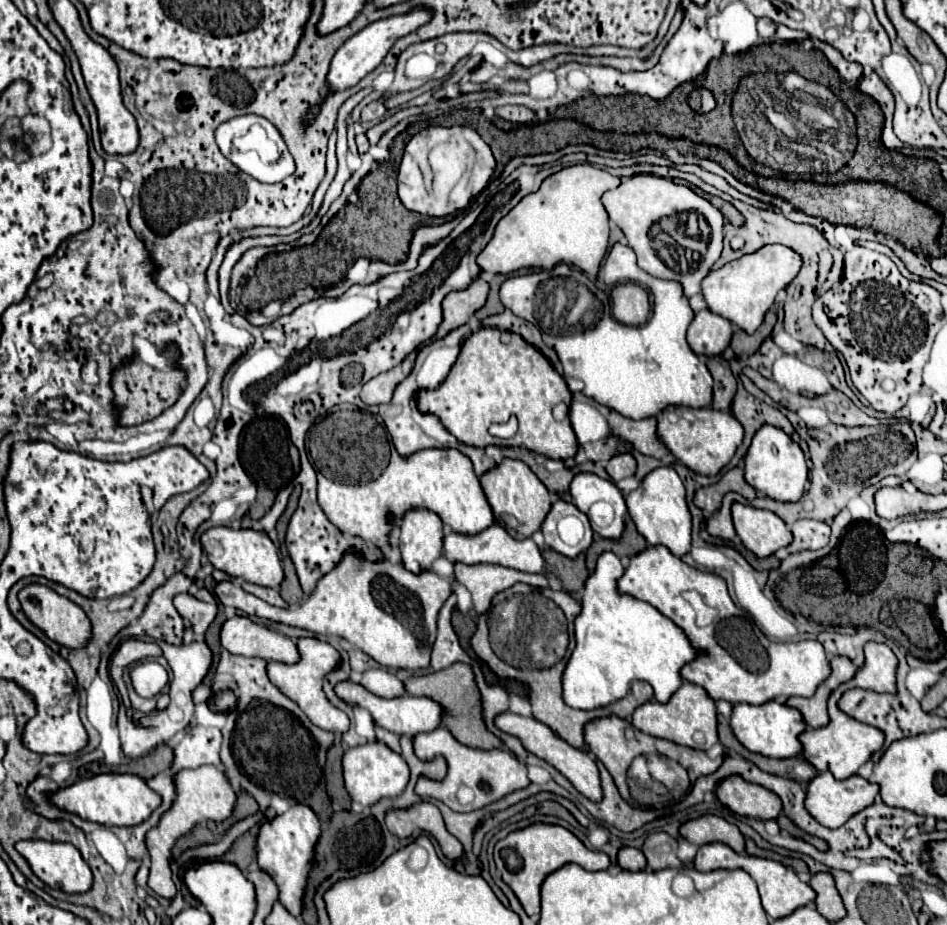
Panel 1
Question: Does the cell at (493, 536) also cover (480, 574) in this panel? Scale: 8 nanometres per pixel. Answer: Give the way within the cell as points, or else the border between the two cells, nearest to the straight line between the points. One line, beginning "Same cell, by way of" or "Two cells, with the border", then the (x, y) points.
Two cells, with the border (454, 564), (458, 562), (466, 563), (467, 565), (497, 564), (527, 573), (545, 573)

